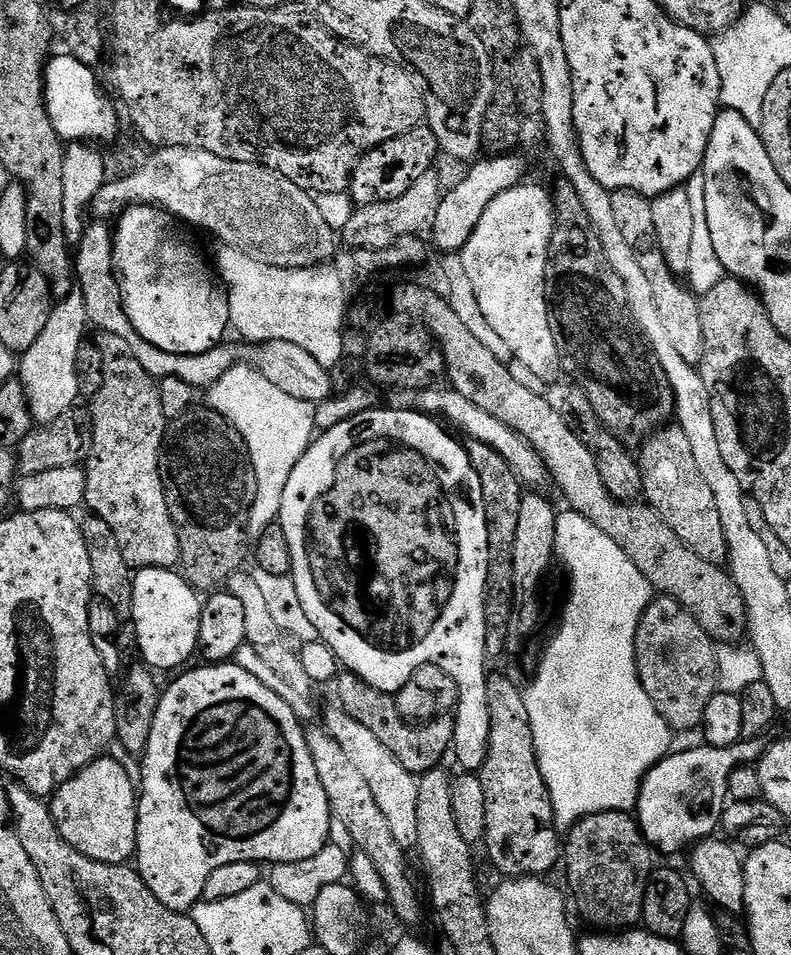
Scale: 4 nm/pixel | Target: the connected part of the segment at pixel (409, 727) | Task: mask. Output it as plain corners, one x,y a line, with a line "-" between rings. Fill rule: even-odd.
341,671
334,681
339,707
343,708
350,718
362,722
394,758
406,770
410,770
413,776
419,778
425,772
435,772
441,767
444,755
449,755
456,738
456,722
451,715
439,716
428,724
409,724
401,718
396,709
396,697
391,692
383,692
374,686
370,686
362,678
358,678
352,672

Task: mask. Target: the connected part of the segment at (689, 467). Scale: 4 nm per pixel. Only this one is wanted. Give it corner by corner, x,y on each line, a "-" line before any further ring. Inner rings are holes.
678,426
657,428
638,448
640,477
644,487
642,496
649,508
652,508
674,530
674,534
698,558
720,566
728,559
726,530
722,518
718,518
718,502
714,502
714,490
706,486
698,462
694,462
694,453
690,451
690,442

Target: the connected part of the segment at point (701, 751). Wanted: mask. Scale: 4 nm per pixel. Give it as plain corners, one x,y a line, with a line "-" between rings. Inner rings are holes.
741,739
739,744
731,744
725,748
692,748
689,752
676,752
659,760
644,775
640,784
640,792
636,795
634,819
639,824
640,833
650,849
660,852
680,852
691,849
692,845
713,835
712,831
720,828
720,818
724,815
726,797
728,795
728,779
736,768
751,765
759,760
765,750
763,739

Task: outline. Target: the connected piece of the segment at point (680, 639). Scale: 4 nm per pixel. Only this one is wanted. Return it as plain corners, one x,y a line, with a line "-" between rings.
657,595
646,606
636,627
636,673
650,702
654,702
673,733
688,732
703,725
706,706
718,691
716,649
706,630
674,598

